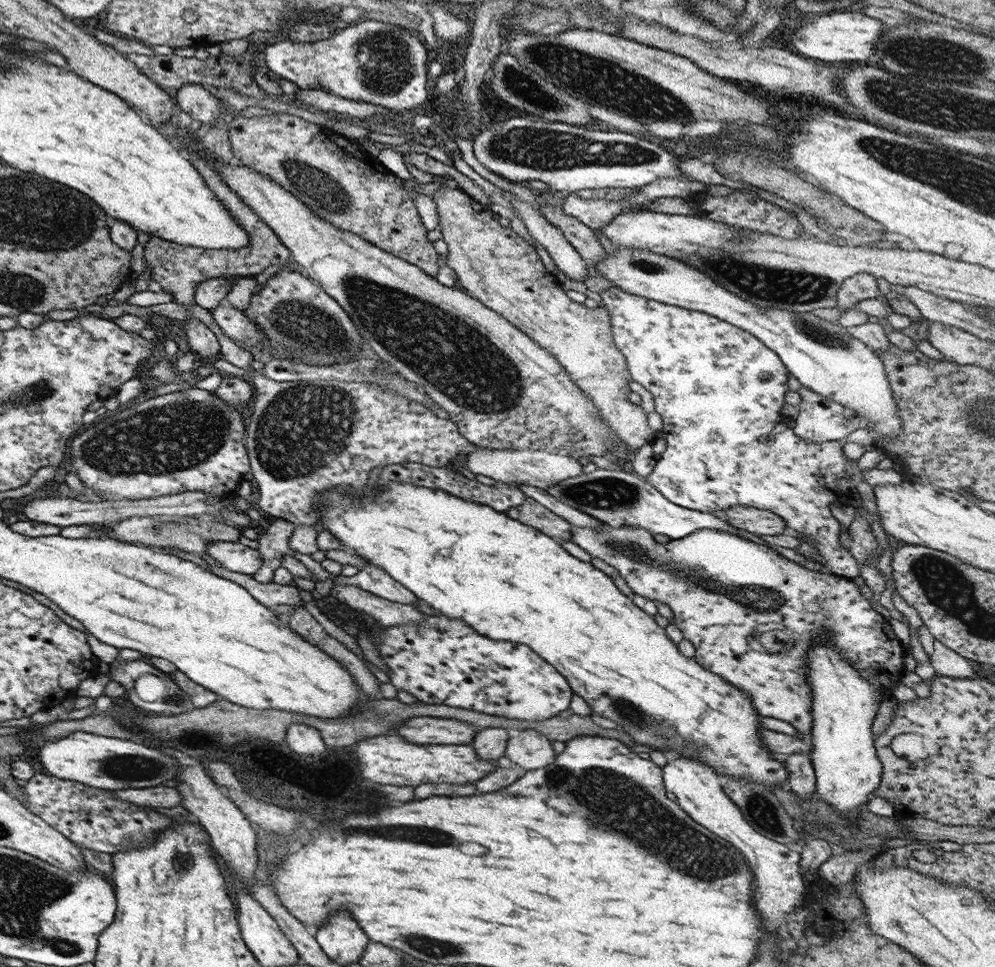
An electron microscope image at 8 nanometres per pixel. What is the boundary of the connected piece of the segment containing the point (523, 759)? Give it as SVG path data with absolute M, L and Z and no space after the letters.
M530 729L522 730L518 736L508 739L505 756L508 763L531 771L552 764L557 755L547 736Z

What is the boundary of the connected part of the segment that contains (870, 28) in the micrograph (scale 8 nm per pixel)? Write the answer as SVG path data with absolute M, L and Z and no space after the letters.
M838 12L830 16L811 16L808 23L804 23L794 32L792 36L792 46L794 52L802 54L811 60L822 60L822 62L865 62L868 57L874 55L875 43L878 36L882 35L886 28L880 20L870 18L866 14L854 12Z

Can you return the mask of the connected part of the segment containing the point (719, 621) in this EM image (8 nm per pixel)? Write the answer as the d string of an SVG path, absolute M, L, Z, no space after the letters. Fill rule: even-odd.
M603 523L602 528L598 528L598 530L594 530L594 528L580 528L580 526L572 526L570 531L572 531L572 534L570 534L570 541L574 542L574 544L578 544L580 548L583 548L592 557L603 560L618 570L620 578L624 578L626 584L630 589L632 589L634 594L650 598L652 601L656 601L658 603L663 602L670 607L672 614L674 614L673 622L683 632L684 639L690 640L690 644L694 645L696 650L695 659L700 663L700 665L720 675L720 677L724 677L728 683L732 683L732 685L740 687L742 691L750 693L750 701L752 701L754 709L756 709L761 716L770 716L770 718L777 718L784 722L788 722L788 724L794 726L800 734L808 736L812 731L812 720L814 720L814 717L812 717L812 700L814 700L814 697L812 697L812 685L810 685L810 681L808 681L808 677L806 677L808 676L808 673L806 673L806 670L808 670L808 661L804 659L804 654L806 654L806 650L808 650L808 648L812 648L814 638L822 634L822 628L828 632L828 638L830 638L830 642L834 644L834 648L836 648L836 650L838 650L838 652L840 652L840 654L842 654L842 656L844 656L844 658L846 658L846 660L848 660L848 662L850 662L850 664L852 664L852 666L862 674L862 678L866 678L868 682L872 682L874 690L880 694L880 701L882 701L883 698L886 698L886 694L888 694L888 692L892 694L894 688L902 682L902 674L906 672L906 667L904 667L905 647L901 644L898 637L896 637L889 621L872 609L870 601L863 598L863 595L859 591L859 587L855 584L854 580L851 580L850 578L838 577L830 572L821 573L808 570L808 568L800 566L798 562L792 562L790 559L784 558L784 556L782 556L782 554L778 554L774 548L754 544L754 542L750 542L750 540L746 540L746 538L738 536L738 534L730 534L730 532L722 532L713 529L694 531L692 534L689 534L684 538L669 540L663 544L656 542L654 534L650 534L650 532L646 530L636 529L635 527L616 529L607 523ZM759 624L780 624L780 626L774 626L774 628L770 628L770 630L784 630L784 632L792 628L792 630L796 632L796 646L792 648L792 652L796 652L796 656L792 658L792 656L790 656L790 652L784 652L784 654L762 654L762 652L754 652L754 650L750 650L750 648L748 648L748 634L750 634L750 632L752 632L752 630L754 630L754 628Z

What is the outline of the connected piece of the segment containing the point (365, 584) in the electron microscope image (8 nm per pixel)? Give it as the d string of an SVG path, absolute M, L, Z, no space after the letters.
M366 562L366 567L362 567L358 574L344 582L395 603L412 605L416 608L420 603L414 593L402 586L400 582L395 582L385 570L376 568L376 565L370 562Z

